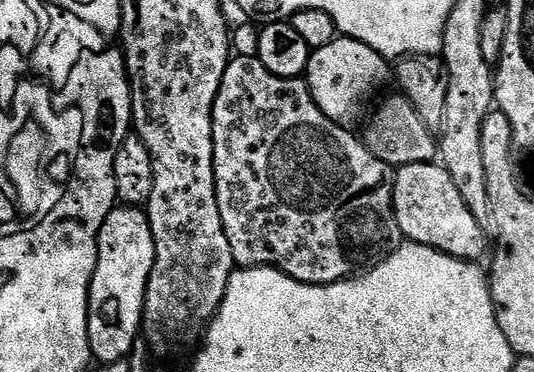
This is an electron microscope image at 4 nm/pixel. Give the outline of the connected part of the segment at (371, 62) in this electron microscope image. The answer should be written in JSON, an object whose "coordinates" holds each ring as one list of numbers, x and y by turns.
{"coordinates":[[337,36,326,48,313,50,306,71,306,81,318,108,345,128,351,127,359,114,369,113,368,101,387,84,388,78,390,82,389,59,374,52,374,48,343,36]]}

